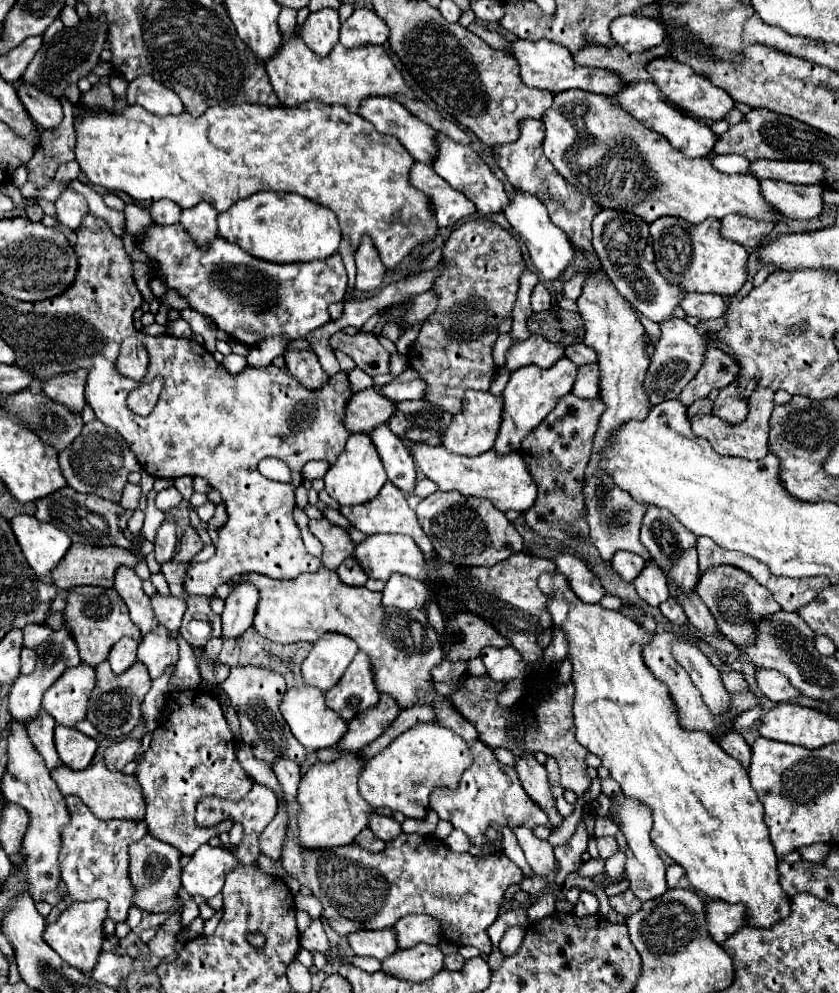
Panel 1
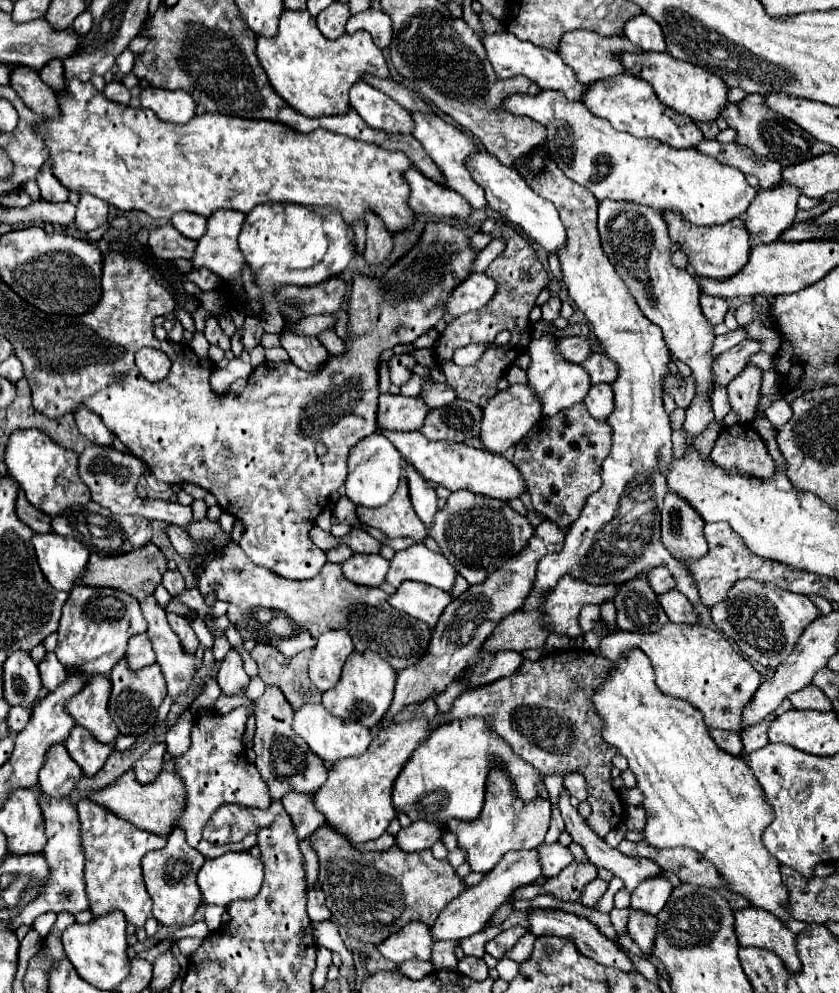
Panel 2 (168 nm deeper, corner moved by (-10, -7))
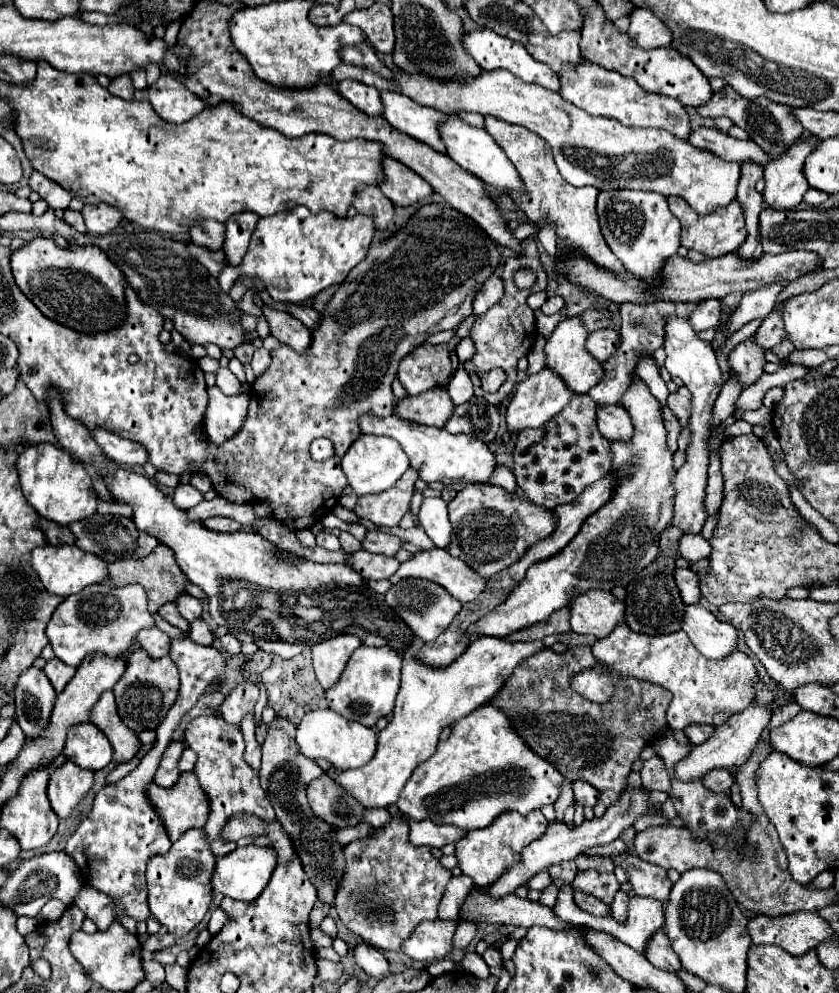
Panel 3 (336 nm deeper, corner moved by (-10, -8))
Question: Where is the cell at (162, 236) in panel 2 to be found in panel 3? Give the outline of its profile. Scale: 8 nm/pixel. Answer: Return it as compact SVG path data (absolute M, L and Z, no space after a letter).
M190 243L188 249L190 249L190 253L194 253L194 257L198 257L198 261L202 261L202 265L206 265L206 269L208 269L214 277L218 277L220 271L228 265L226 255L224 255L222 251L218 251L218 253L210 253L208 249L202 249L202 247L194 245L194 243Z

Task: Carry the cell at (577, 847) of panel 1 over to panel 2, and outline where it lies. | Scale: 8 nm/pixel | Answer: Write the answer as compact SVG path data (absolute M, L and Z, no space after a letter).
M564 650L548 654L536 662L524 660L516 676L500 678L486 686L462 692L448 712L438 712L430 720L430 730L452 720L484 718L492 732L510 744L516 756L542 774L580 772L586 778L588 802L596 804L586 822L600 838L604 838L624 816L620 795L610 786L610 762L616 752L602 744L602 736L598 736L602 722L592 706L594 688L602 682L608 668L612 668L608 658L586 650Z

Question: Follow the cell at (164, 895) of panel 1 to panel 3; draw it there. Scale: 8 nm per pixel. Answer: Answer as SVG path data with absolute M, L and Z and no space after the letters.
M202 829L186 831L176 843L172 843L170 851L164 855L156 855L148 861L148 907L152 915L174 935L186 935L192 931L206 915L212 905L212 871L216 865L216 857L210 851L208 837Z

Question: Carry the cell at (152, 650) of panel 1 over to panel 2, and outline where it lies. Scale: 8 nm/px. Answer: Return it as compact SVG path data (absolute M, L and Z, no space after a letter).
M168 614L168 624L176 632L176 636L180 638L180 644L182 644L184 652L186 654L194 654L196 648L200 646L200 642L198 642L192 626L188 624L188 620L184 616L178 616L178 614Z

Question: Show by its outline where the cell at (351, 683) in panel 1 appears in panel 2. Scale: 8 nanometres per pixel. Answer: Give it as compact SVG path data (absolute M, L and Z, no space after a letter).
M352 652L350 660L346 660L346 668L342 670L342 680L336 684L334 690L322 694L322 704L330 714L338 718L348 718L360 722L366 728L374 728L390 708L394 684L396 672L390 668L390 664L386 664L386 660L382 660L374 652Z

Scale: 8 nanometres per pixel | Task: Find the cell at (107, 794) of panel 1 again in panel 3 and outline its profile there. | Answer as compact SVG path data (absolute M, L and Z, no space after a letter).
M194 771L182 773L172 789L162 789L152 783L148 793L166 825L170 841L178 841L178 837L188 829L202 829L206 825L210 801Z

